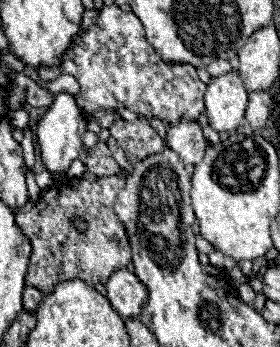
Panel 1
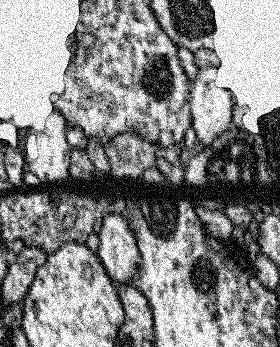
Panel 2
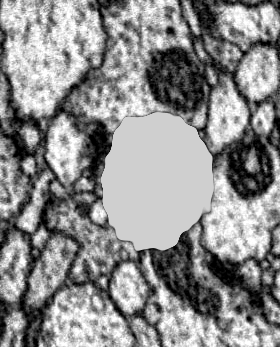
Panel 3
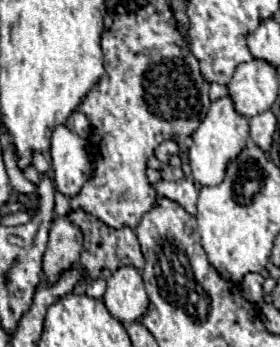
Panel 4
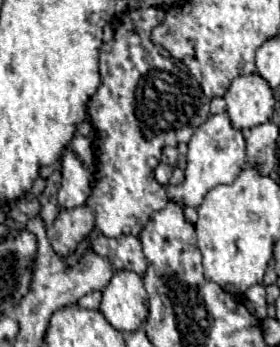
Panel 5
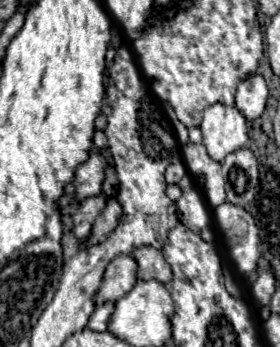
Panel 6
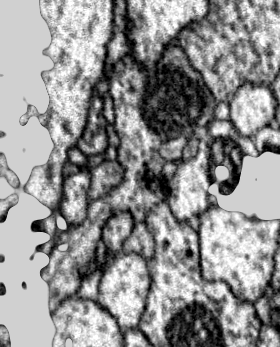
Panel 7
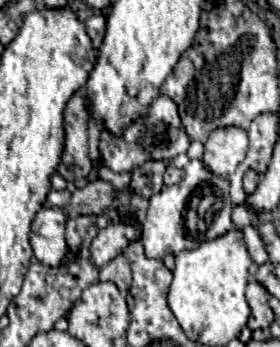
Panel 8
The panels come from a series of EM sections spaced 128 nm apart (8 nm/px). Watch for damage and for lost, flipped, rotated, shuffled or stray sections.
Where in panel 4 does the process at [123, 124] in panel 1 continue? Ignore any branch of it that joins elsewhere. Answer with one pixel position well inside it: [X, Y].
[168, 148]

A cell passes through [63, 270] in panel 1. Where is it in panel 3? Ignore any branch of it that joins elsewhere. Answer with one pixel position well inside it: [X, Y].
[102, 248]

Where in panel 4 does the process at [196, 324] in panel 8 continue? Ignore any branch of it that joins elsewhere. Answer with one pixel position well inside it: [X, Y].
[238, 221]

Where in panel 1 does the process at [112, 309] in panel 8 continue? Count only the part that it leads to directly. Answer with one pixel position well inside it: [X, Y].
[127, 294]

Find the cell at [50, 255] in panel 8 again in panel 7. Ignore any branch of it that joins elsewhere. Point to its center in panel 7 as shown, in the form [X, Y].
[74, 210]

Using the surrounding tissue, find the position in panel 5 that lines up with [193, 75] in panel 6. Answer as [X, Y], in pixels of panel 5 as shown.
[215, 58]

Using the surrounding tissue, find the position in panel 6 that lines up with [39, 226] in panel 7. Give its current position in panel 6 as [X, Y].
[44, 269]

